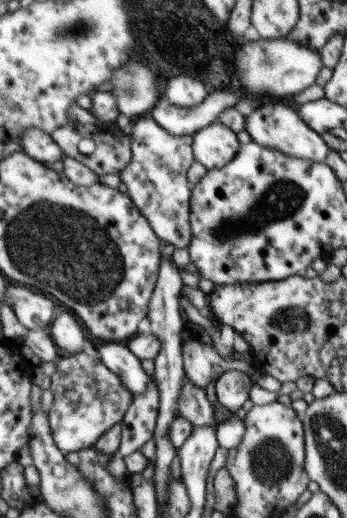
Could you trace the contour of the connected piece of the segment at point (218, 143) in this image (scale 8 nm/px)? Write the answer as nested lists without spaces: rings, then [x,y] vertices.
[[[221,122],[211,123],[207,127],[196,131],[192,136],[192,156],[198,162],[203,164],[206,170],[216,170],[229,164],[238,153],[237,137],[230,127],[223,125]]]

